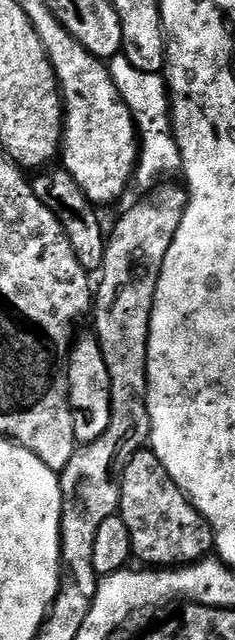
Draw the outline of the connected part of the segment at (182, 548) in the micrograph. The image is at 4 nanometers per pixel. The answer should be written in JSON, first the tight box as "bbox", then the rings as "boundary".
{"bbox":[119,448,213,568],"boundary":[[[148,448],[129,455],[121,472],[119,517],[131,536],[132,557],[149,568],[176,568],[199,562],[213,550],[213,530],[188,496],[167,476],[163,464]]]}

